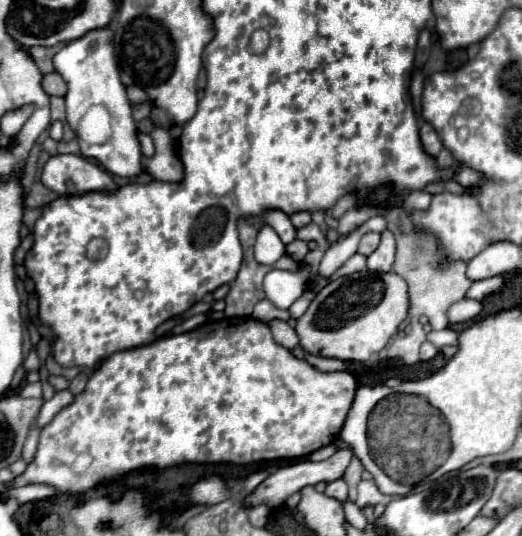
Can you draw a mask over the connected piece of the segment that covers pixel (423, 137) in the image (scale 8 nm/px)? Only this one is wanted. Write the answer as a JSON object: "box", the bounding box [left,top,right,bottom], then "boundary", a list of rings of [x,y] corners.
{"box":[420,121,444,155],"boundary":[[[426,121],[420,125],[420,141],[422,141],[426,153],[430,153],[430,155],[438,155],[444,147],[438,133],[436,133],[436,129]]]}

